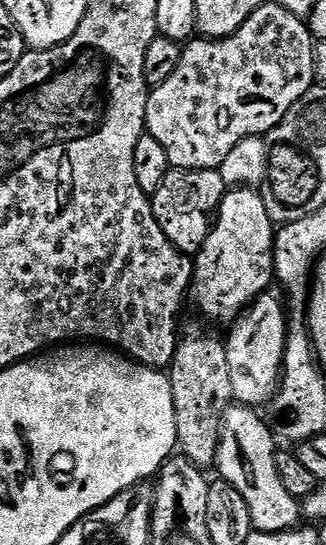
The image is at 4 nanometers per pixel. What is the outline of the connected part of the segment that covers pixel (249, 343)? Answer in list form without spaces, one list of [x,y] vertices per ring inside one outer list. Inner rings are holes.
[[[263,294],[233,321],[230,337],[225,337],[226,365],[232,378],[234,398],[245,407],[260,408],[273,399],[282,379],[286,359],[288,319],[282,304],[271,294]]]

